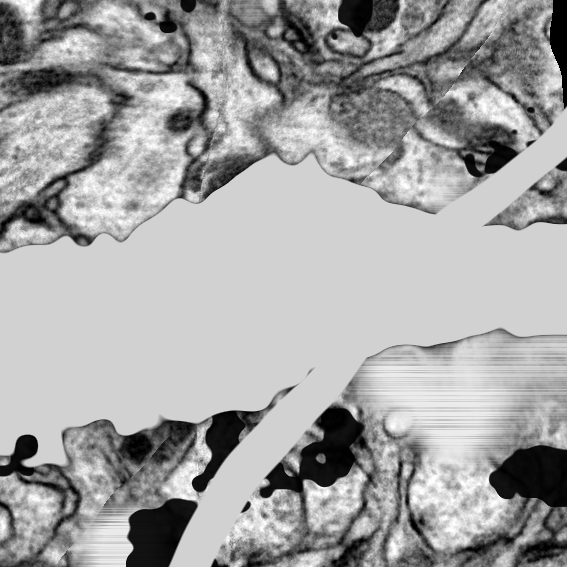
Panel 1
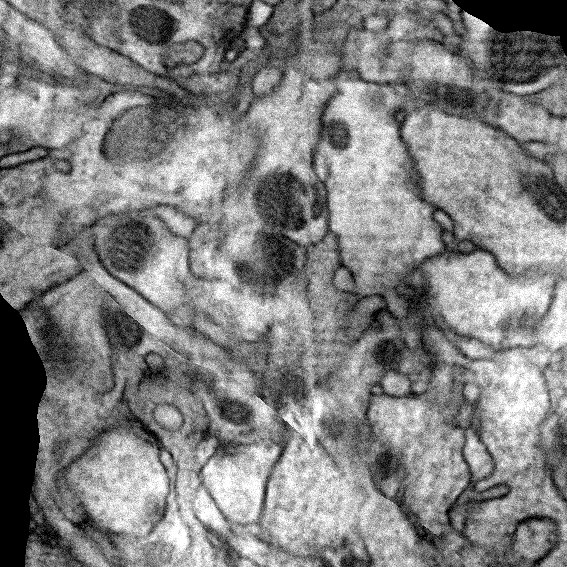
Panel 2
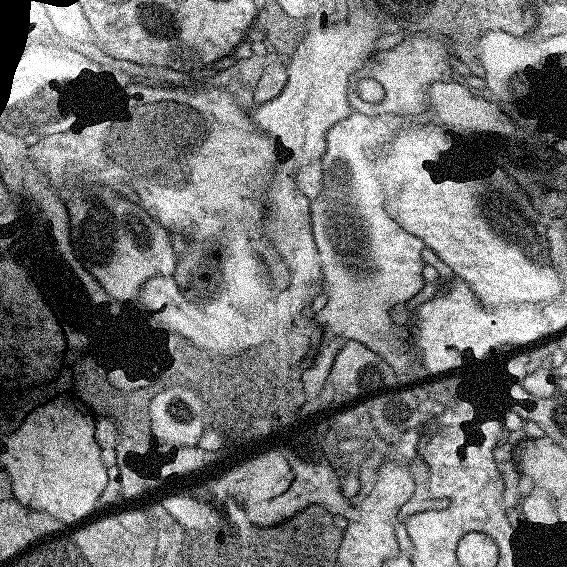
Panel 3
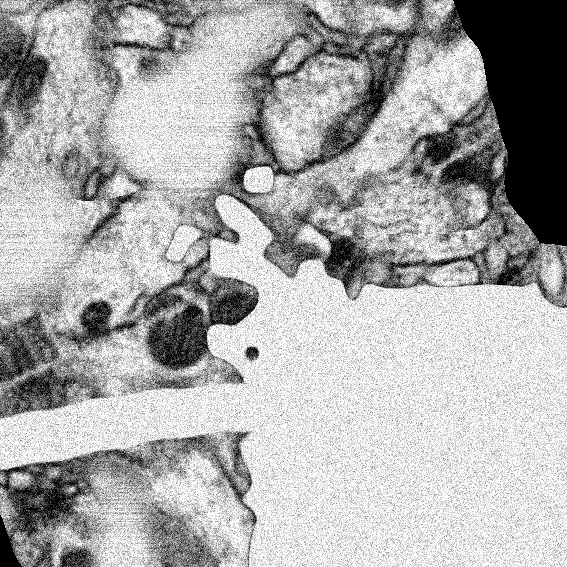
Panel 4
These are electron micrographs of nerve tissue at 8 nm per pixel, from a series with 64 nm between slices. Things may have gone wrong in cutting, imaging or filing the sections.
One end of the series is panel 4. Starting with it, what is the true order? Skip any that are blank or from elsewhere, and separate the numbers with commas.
4, 2, 1, 3

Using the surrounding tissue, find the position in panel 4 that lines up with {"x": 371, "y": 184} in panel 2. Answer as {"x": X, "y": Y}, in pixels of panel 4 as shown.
{"x": 126, "y": 264}

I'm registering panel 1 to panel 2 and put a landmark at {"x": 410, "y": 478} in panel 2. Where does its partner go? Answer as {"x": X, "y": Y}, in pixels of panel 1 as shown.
{"x": 115, "y": 460}

